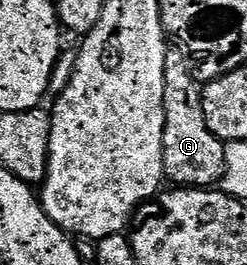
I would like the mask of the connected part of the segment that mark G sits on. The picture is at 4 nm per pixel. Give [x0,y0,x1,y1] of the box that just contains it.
[163,47,226,189]

